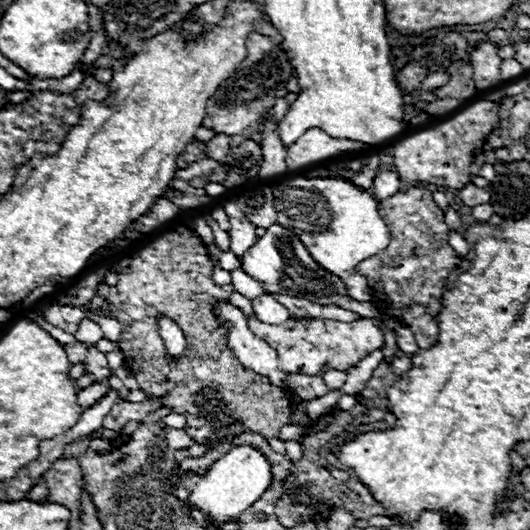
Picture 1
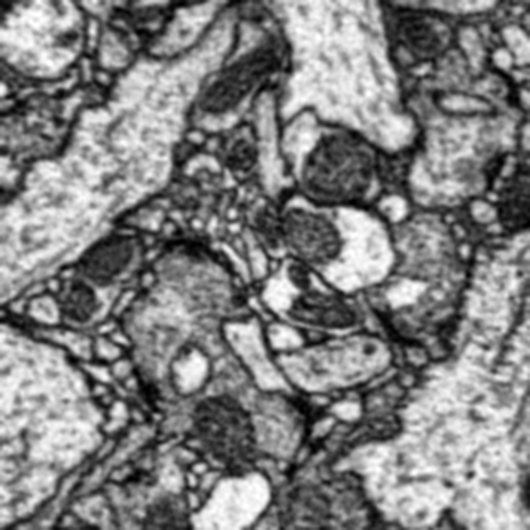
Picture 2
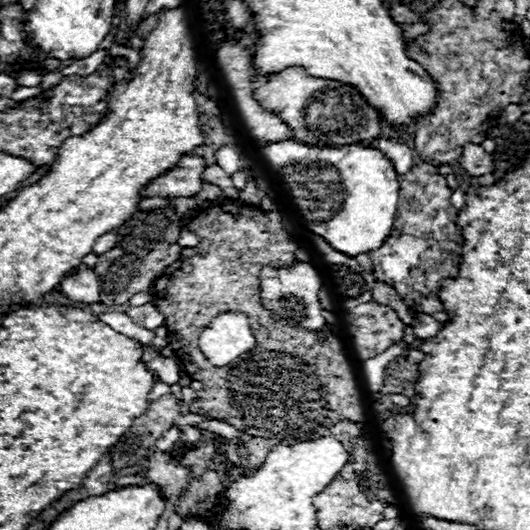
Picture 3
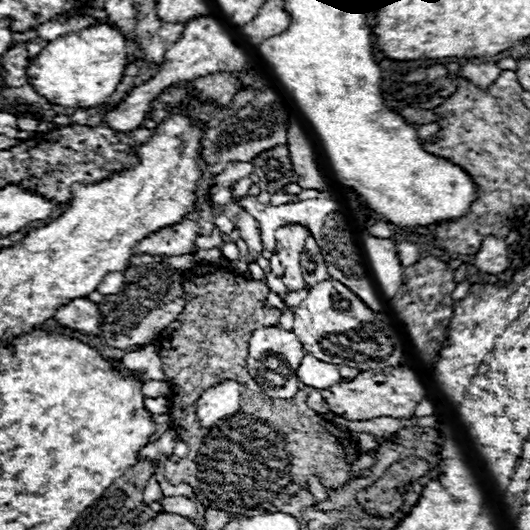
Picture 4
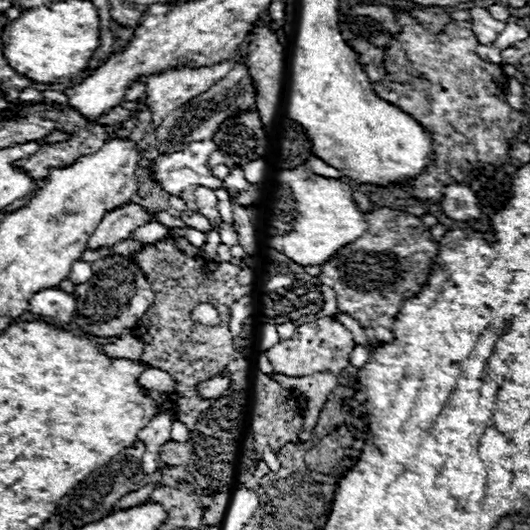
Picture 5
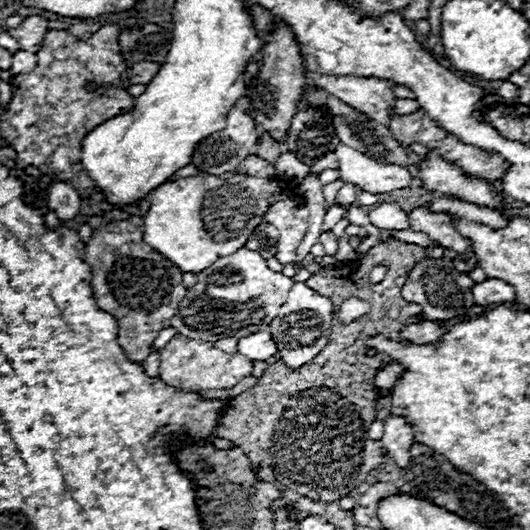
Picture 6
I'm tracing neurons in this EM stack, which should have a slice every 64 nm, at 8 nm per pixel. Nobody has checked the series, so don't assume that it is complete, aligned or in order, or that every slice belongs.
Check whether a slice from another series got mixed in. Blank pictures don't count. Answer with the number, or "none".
none

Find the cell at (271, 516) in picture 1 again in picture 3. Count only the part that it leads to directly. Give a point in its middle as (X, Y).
(342, 507)

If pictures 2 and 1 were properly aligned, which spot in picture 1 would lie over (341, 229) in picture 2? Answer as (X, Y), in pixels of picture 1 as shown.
(335, 196)

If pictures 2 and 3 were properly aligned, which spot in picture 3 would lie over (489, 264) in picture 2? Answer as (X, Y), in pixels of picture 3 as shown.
(486, 218)

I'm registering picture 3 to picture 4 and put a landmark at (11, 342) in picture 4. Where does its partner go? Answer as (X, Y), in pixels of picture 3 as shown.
(17, 314)

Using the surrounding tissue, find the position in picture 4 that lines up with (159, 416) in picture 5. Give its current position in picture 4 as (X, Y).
(166, 434)

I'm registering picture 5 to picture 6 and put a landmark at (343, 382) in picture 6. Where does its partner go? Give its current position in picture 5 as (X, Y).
(218, 385)

